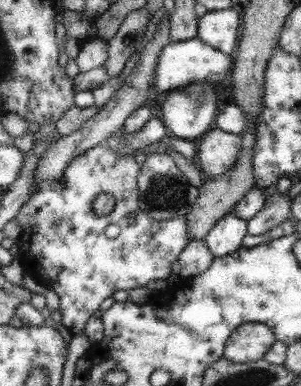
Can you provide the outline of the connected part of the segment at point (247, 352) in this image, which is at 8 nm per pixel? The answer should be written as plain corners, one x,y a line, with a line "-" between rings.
242,323
230,333
223,357
234,363
262,359
274,342
276,337
267,325

